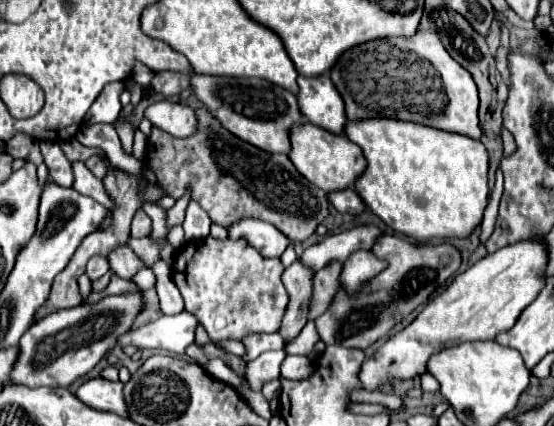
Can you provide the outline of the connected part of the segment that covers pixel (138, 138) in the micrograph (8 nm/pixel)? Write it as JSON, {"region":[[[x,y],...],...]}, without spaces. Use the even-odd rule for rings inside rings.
{"region":[[[137,128],[134,131],[134,139],[133,139],[133,147],[132,147],[132,155],[142,160],[145,156],[145,153],[147,151],[147,137]]]}

